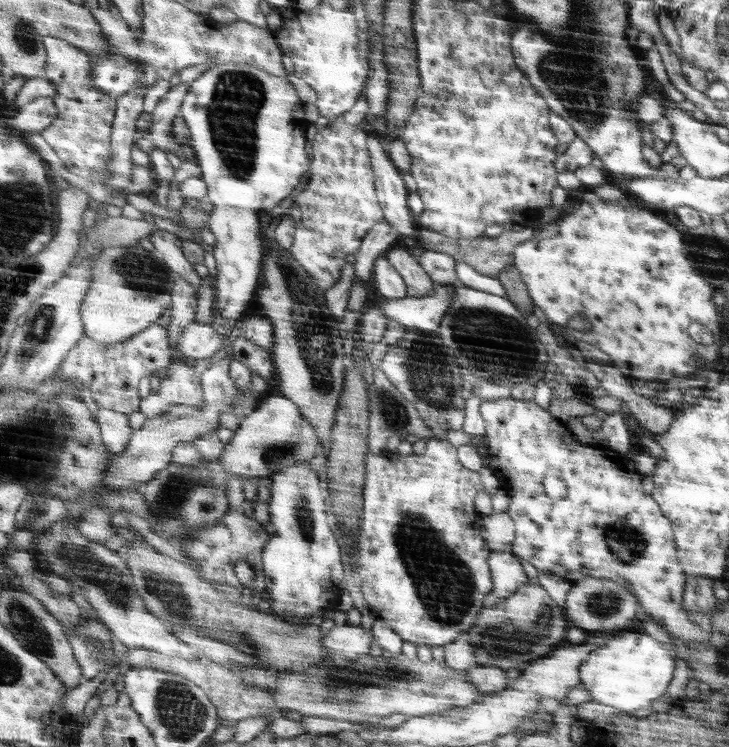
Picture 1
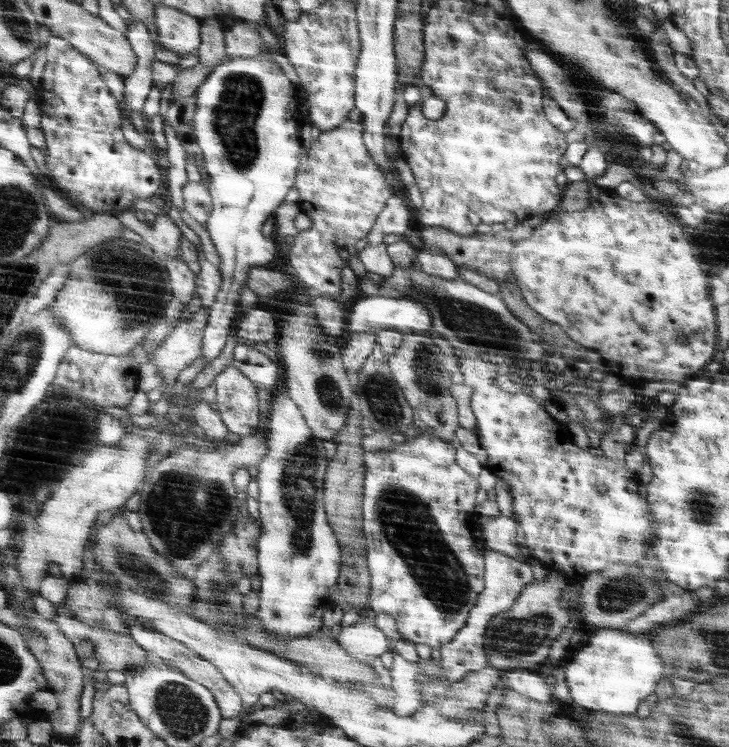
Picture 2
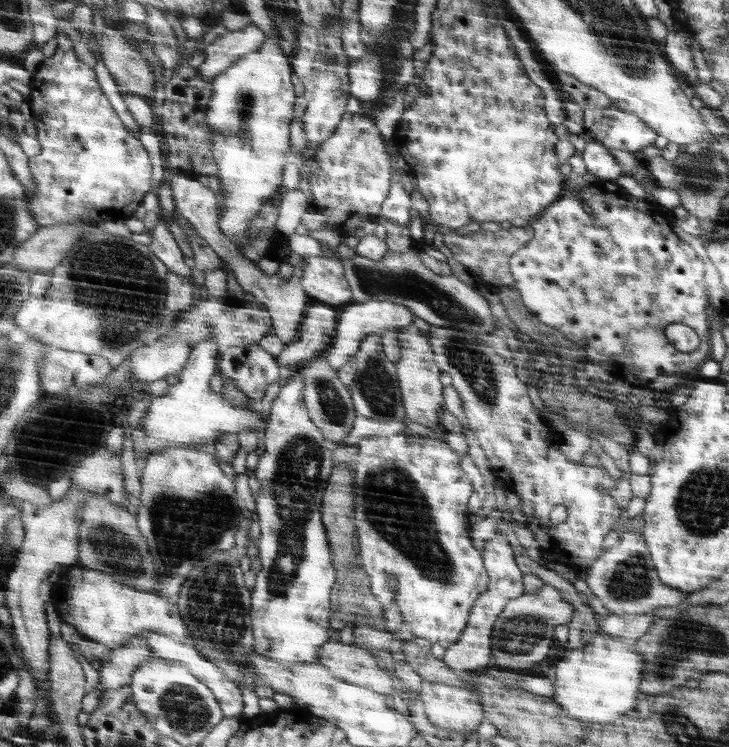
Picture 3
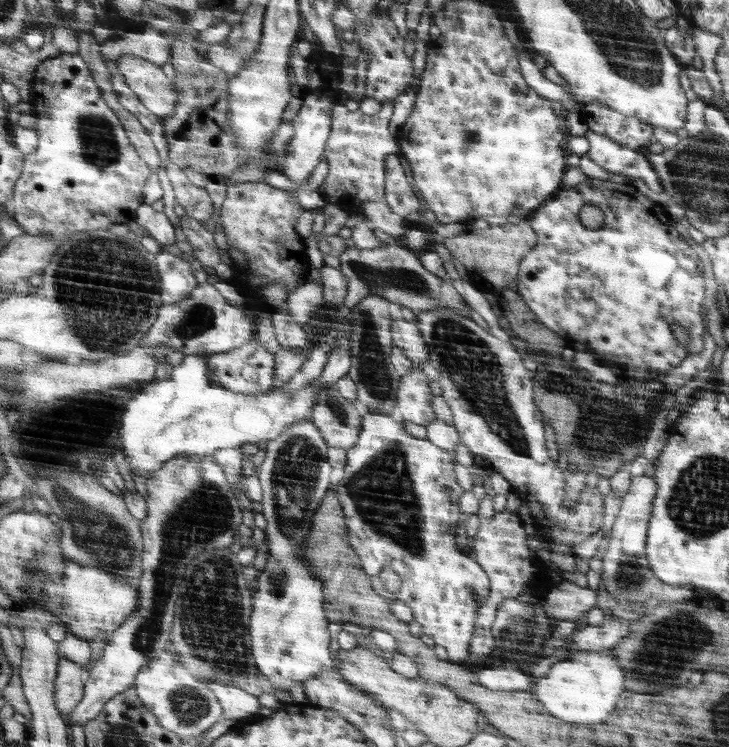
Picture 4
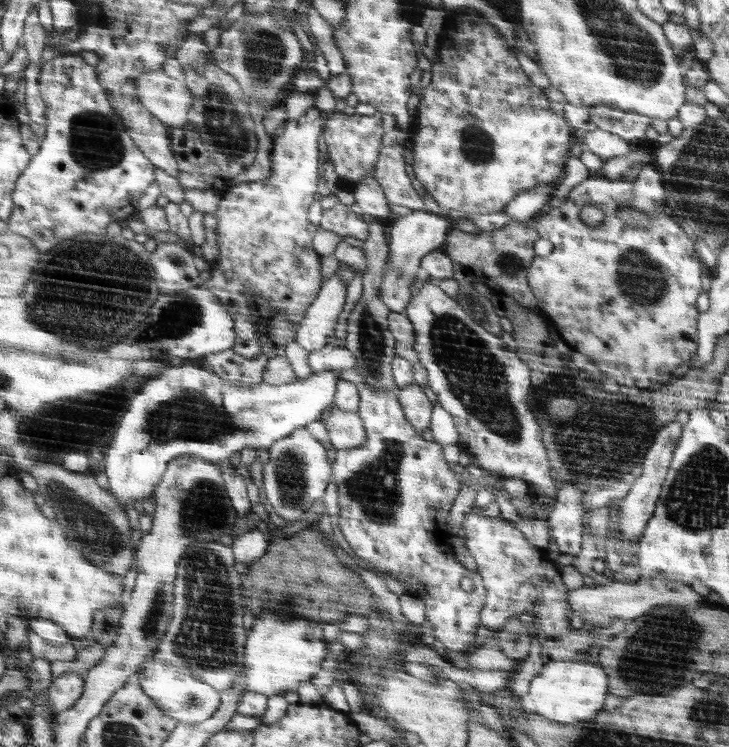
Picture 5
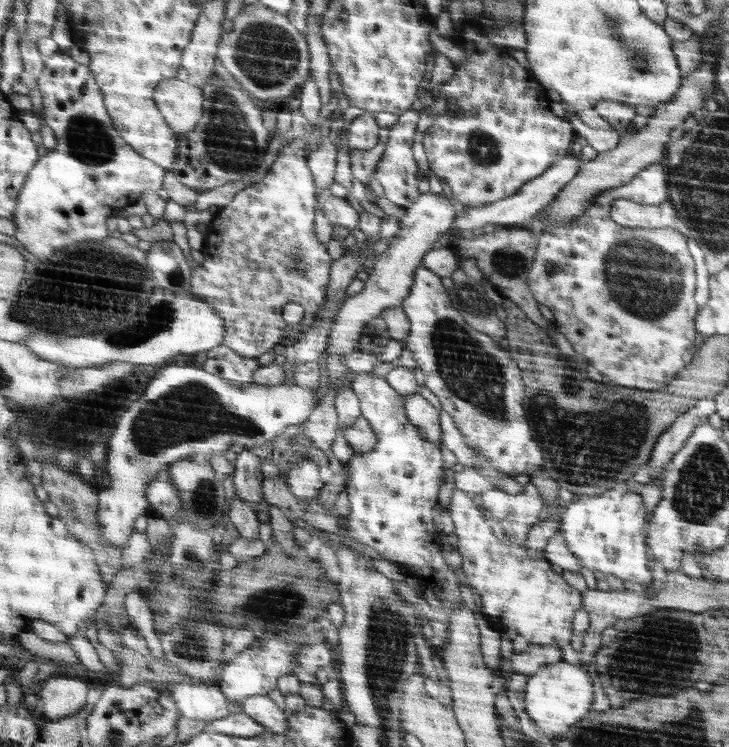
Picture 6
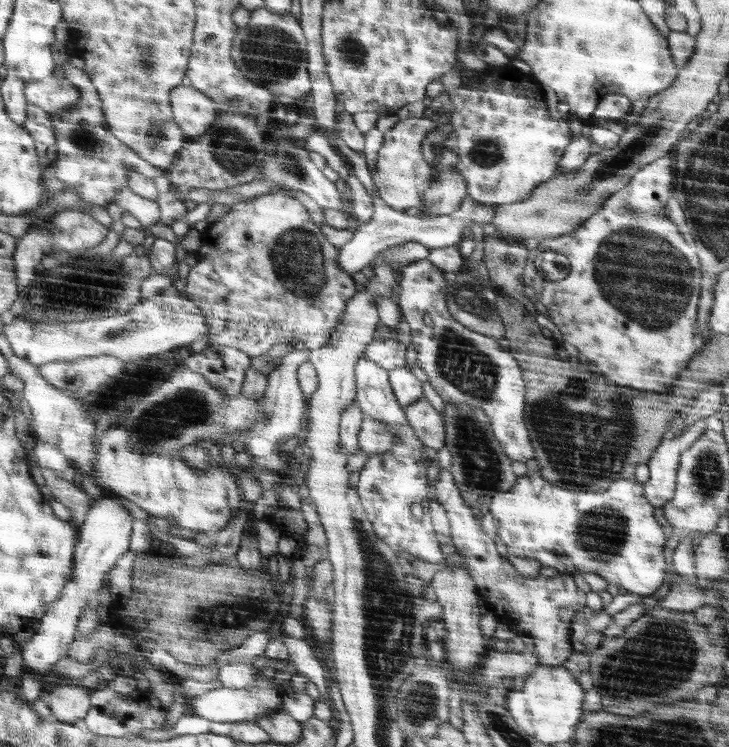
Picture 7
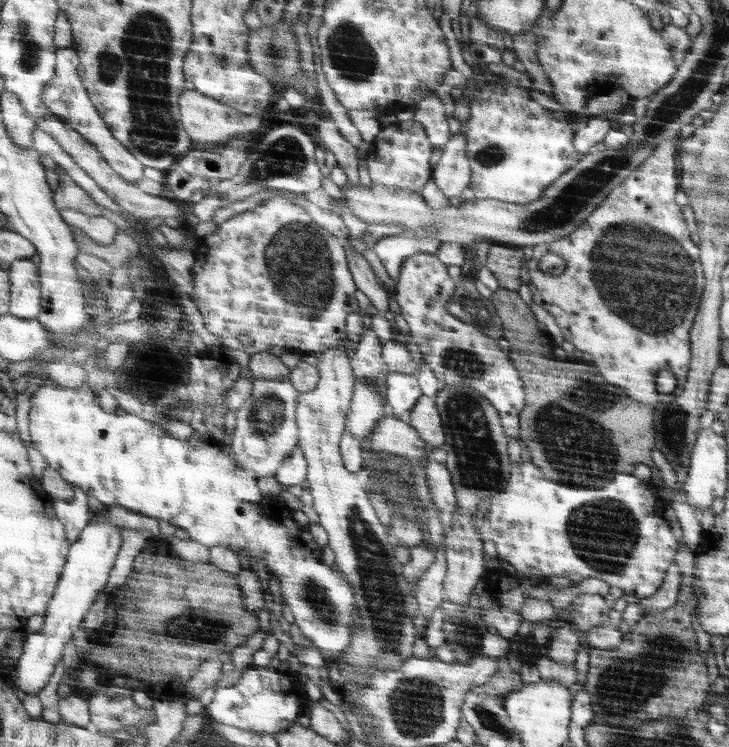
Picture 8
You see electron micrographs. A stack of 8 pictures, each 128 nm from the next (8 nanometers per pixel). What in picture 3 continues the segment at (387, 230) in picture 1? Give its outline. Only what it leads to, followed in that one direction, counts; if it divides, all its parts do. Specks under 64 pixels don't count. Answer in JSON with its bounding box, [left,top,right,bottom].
[379,169,412,225]

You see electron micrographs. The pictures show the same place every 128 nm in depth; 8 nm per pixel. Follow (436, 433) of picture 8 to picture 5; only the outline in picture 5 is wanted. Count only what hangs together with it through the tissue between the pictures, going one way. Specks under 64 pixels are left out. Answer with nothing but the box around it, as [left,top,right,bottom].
[397,382,432,433]

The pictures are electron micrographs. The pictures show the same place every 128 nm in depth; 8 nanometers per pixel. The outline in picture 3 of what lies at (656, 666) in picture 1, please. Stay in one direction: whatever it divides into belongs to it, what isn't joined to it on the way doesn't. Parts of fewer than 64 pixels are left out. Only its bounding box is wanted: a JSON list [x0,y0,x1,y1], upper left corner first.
[550,632,644,724]

